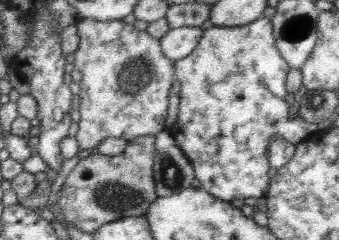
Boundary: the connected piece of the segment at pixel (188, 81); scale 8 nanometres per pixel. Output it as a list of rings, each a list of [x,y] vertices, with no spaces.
[[[261,17],[254,22],[249,22],[249,24],[243,26],[234,26],[234,27],[220,27],[215,26],[213,28],[208,28],[202,34],[200,38],[200,44],[196,46],[196,50],[192,50],[187,57],[181,58],[175,62],[174,68],[174,77],[180,83],[180,92],[179,92],[179,106],[178,106],[178,116],[176,122],[170,127],[167,128],[167,132],[171,133],[176,140],[176,145],[184,156],[191,162],[192,168],[194,169],[195,177],[201,181],[200,188],[207,190],[212,196],[224,200],[226,202],[231,202],[236,200],[236,198],[260,198],[264,197],[268,190],[268,185],[270,184],[270,179],[273,174],[272,168],[269,165],[268,160],[268,146],[272,140],[276,138],[282,138],[286,143],[290,142],[292,145],[298,145],[300,142],[303,142],[313,134],[317,134],[317,124],[306,123],[302,118],[298,120],[293,120],[290,115],[290,107],[286,102],[286,79],[289,73],[290,67],[284,61],[284,58],[280,56],[280,51],[276,49],[276,39],[274,39],[274,29],[272,29],[272,20],[268,18]]]

